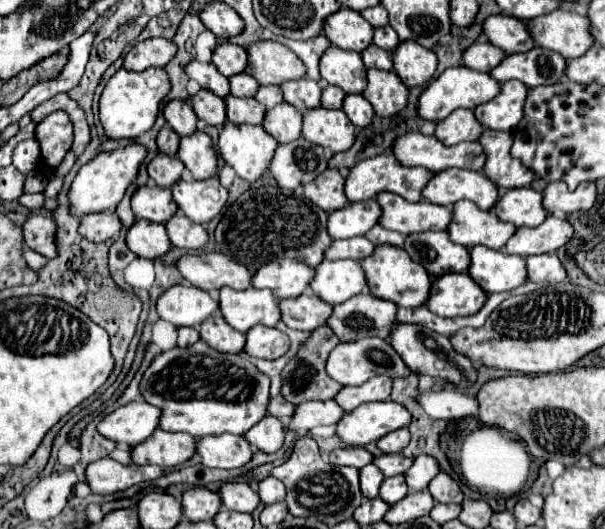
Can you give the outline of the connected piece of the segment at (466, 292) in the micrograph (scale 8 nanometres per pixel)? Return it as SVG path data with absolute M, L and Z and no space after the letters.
M446 274L432 280L428 310L436 316L470 316L482 308L486 294L466 274Z

